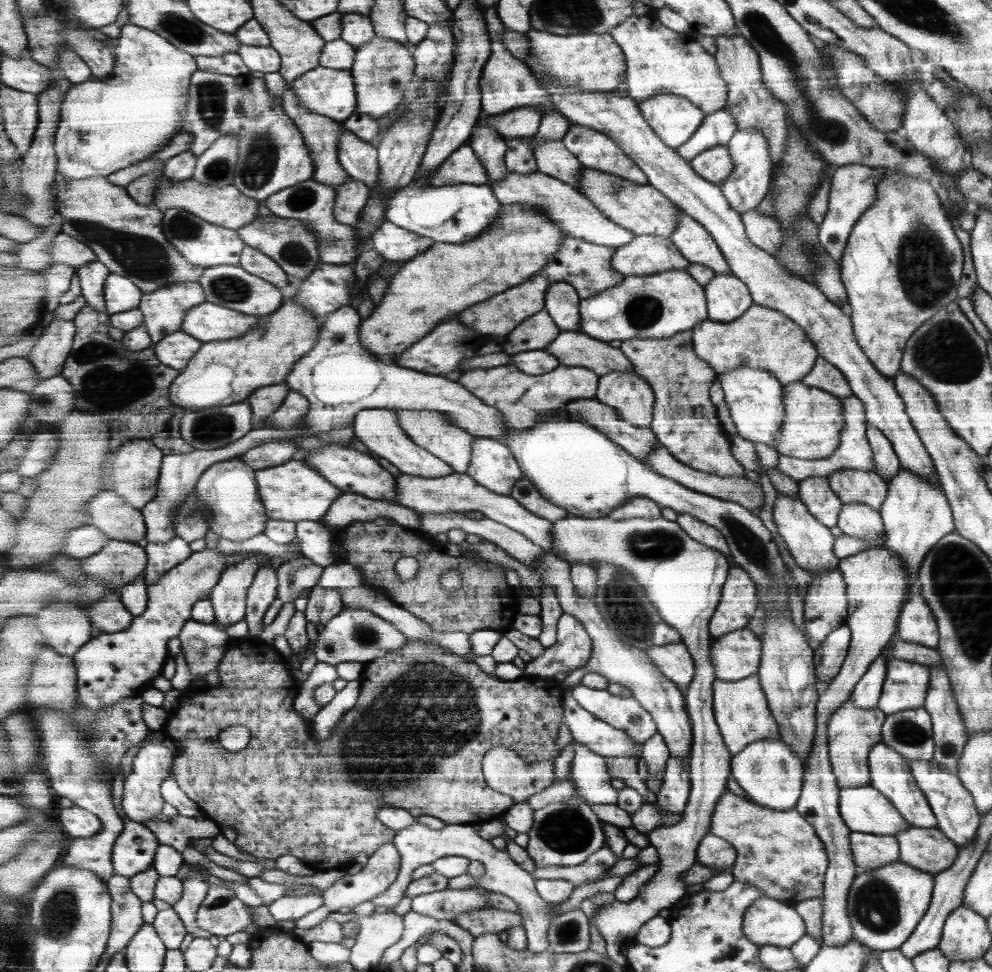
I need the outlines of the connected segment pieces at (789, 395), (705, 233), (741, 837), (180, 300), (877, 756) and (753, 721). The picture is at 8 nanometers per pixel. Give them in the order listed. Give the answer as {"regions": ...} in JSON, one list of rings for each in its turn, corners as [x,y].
{"regions":[[[[802,381],[784,385],[784,391],[787,412],[778,444],[773,446],[776,452],[805,459],[826,458],[834,453],[840,446],[842,432],[846,428],[844,399],[820,387],[810,387]]],[[[683,211],[671,239],[690,264],[700,263],[708,266],[715,274],[734,276],[731,264],[707,227]]],[[[726,790],[714,808],[709,833],[727,839],[738,851],[738,860],[730,869],[735,881],[755,884],[760,890],[763,890],[763,896],[782,901],[791,906],[807,901],[809,898],[822,896],[823,883],[830,858],[823,846],[823,841],[816,834],[815,827],[808,823],[807,819],[795,809],[774,811]]],[[[180,282],[145,294],[139,307],[145,314],[145,325],[158,346],[167,337],[183,331],[187,314],[207,302],[201,282]]],[[[880,742],[872,749],[870,756],[871,766],[871,781],[870,786],[876,787],[876,790],[881,791],[896,810],[900,812],[909,823],[914,827],[934,828],[938,826],[938,819],[931,810],[930,804],[927,802],[927,797],[920,790],[918,783],[911,774],[910,763],[898,751],[892,747],[888,747],[884,742]]],[[[752,675],[737,681],[716,680],[714,682],[715,721],[723,735],[723,742],[731,757],[738,755],[754,742],[779,737],[779,723],[776,722],[767,702],[759,675]]]]}

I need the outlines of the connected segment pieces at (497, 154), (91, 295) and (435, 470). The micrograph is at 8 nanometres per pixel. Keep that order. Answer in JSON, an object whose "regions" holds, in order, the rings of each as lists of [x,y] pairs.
{"regions":[[[[475,127],[474,135],[468,144],[475,149],[480,162],[487,169],[488,184],[502,181],[508,176],[509,170],[505,165],[507,146],[504,136],[498,134],[494,127]]],[[[98,260],[84,264],[78,268],[77,273],[83,288],[83,296],[87,299],[87,305],[94,307],[96,311],[109,312],[105,291],[106,284],[113,274],[112,270],[106,263]]],[[[365,409],[355,414],[352,428],[358,440],[361,440],[376,457],[386,458],[401,473],[420,475],[424,478],[438,478],[452,474],[453,468],[444,459],[433,455],[417,444],[400,425],[398,414],[392,409]]]]}

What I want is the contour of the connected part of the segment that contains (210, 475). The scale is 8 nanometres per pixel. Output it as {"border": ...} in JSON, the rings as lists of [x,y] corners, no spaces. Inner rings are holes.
{"border":[[[241,457],[219,462],[211,466],[197,484],[199,500],[215,512],[211,520],[210,537],[218,534],[221,539],[245,542],[264,531],[267,513],[259,498],[259,487],[255,479],[255,469]]]}

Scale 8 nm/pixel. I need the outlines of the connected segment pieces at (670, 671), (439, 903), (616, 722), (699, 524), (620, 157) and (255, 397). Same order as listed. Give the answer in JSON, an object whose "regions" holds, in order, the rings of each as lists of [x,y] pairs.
{"regions":[[[[683,642],[653,646],[647,650],[652,662],[683,692],[695,678],[695,661]]],[[[444,889],[414,897],[411,910],[437,919],[454,920],[459,914],[470,912],[489,904],[487,896],[478,889]]],[[[581,684],[570,689],[578,704],[608,724],[625,730],[634,743],[642,744],[657,737],[652,715],[632,696],[612,695],[607,689],[598,690]]],[[[677,513],[676,521],[696,542],[703,543],[704,546],[710,546],[714,550],[727,555],[728,559],[731,558],[730,544],[727,543],[723,533],[715,526],[710,526],[699,518],[694,518],[691,514],[686,513]]],[[[574,123],[561,138],[563,145],[574,153],[584,167],[648,184],[643,169],[609,135],[592,127]]],[[[284,382],[256,389],[248,399],[251,410],[254,412],[254,426],[264,426],[264,420],[282,406],[289,391]]]]}

